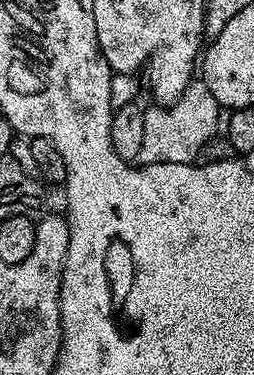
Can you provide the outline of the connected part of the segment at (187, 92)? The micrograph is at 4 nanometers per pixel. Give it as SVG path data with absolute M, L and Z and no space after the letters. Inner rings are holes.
M190 82L176 102L168 107L150 107L143 122L143 147L137 160L141 164L188 164L196 161L207 138L218 135L223 120L223 109L217 99L207 90L204 82Z

